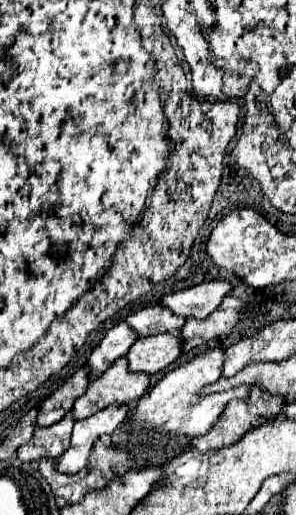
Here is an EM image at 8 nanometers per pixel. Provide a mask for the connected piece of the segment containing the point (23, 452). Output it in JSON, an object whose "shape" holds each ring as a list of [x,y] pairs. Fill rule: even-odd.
{"shape":[[[68,412],[60,422],[48,426],[48,428],[36,428],[32,442],[22,446],[18,450],[18,458],[22,462],[32,462],[40,460],[44,456],[48,458],[60,458],[66,448],[70,446],[70,436],[72,436],[72,426],[74,426],[74,416]]]}

